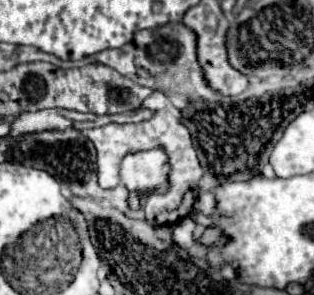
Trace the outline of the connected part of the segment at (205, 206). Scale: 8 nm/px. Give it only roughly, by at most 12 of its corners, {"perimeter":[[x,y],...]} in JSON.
{"perimeter":[[212,192],[201,193],[193,212],[211,215],[216,199]]}

